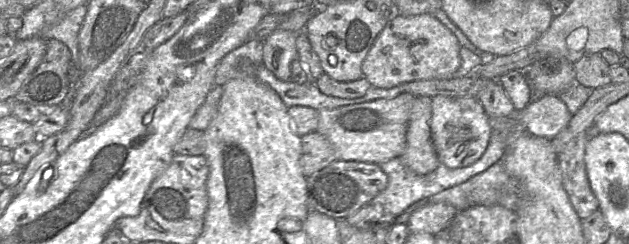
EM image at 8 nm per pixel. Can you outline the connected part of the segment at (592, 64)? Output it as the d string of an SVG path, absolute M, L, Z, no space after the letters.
M600 54L582 57L573 63L577 81L581 85L592 89L604 87L612 83L610 68Z

